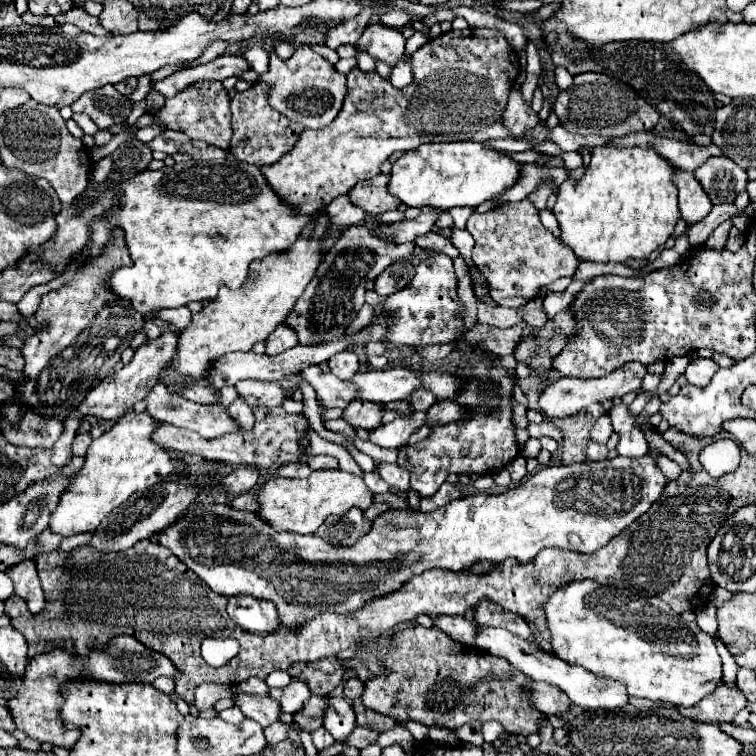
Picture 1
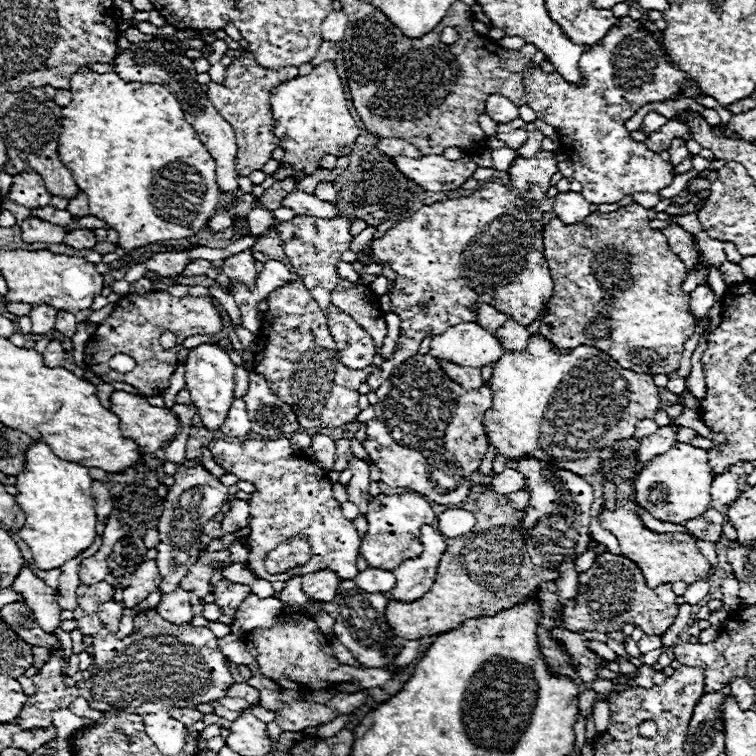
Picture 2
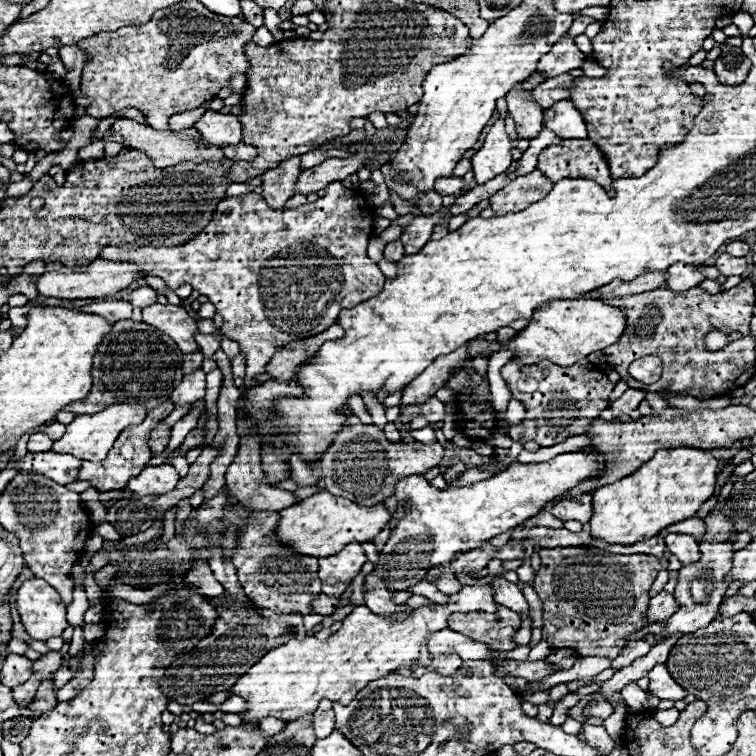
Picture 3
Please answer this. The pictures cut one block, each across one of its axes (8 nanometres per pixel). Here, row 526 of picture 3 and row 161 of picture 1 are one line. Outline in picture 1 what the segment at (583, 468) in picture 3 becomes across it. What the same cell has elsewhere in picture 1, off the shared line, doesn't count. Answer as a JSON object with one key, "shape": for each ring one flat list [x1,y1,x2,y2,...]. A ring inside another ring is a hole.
{"shape":[[450,142,450,144,422,144,416,150,404,152,390,172,388,192,402,204,414,208,480,206,486,200,502,196,518,178,518,164,496,150,484,148,480,142]]}

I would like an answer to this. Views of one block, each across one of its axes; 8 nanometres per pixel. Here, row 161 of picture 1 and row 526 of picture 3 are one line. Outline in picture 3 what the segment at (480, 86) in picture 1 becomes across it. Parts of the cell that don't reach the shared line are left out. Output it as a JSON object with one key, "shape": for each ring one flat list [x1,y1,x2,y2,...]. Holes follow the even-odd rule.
{"shape":[[322,490,282,510,276,532,278,532,278,538,282,538,282,542,292,546,296,552,322,558,322,556,332,556,340,552,346,544,352,544,352,542,372,542,390,520,392,520,392,514,384,504,376,504,370,508,358,506,348,498,334,496]]}

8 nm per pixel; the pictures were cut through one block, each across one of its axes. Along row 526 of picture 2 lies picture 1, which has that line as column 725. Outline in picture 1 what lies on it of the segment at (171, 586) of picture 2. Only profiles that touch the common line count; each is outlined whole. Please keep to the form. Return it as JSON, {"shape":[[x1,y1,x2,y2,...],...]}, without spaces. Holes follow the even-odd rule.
{"shape":[[708,158,702,166,694,170,696,180,702,184,704,192,712,204,732,204,736,194,746,190,748,176,730,158]]}

